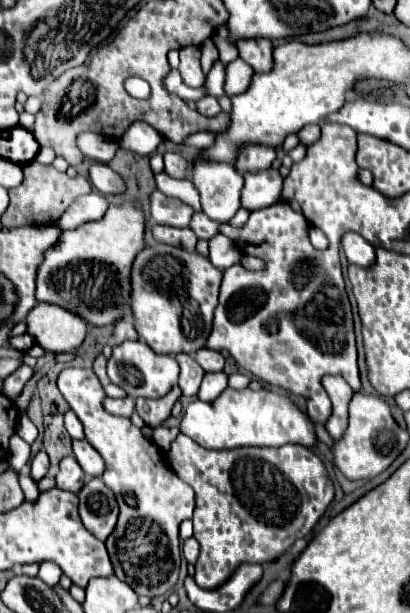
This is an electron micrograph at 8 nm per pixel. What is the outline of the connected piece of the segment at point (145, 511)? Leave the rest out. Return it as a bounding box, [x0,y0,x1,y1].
[57,367,193,597]

